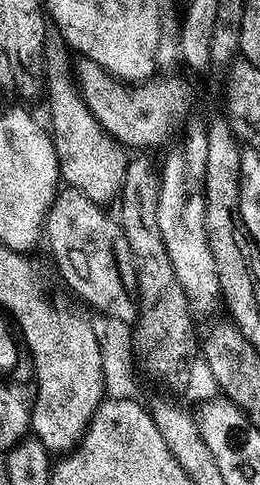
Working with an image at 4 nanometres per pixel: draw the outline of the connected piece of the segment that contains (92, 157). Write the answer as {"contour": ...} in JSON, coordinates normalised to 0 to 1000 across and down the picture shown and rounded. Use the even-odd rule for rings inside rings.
{"contour":[[[192,68],[177,74],[169,109],[177,120],[177,186],[192,204],[192,254],[215,324],[223,326],[223,357],[242,371],[254,369],[273,388],[323,406],[338,406],[381,423],[423,423],[469,400],[469,384],[485,373],[485,342],[492,338],[492,311],[473,297],[392,262],[385,249],[346,227],[323,208],[312,190],[300,188],[285,161],[292,138],[269,130],[273,99],[250,80],[223,68]]]}

